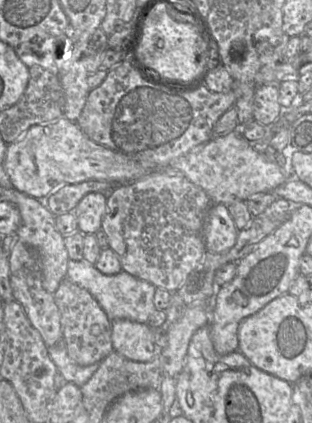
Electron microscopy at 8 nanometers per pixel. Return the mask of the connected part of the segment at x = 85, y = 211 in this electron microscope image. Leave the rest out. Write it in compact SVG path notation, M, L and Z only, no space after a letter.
M91 192L77 204L73 213L82 234L95 234L101 230L102 220L107 209L107 194Z

